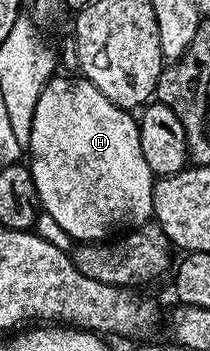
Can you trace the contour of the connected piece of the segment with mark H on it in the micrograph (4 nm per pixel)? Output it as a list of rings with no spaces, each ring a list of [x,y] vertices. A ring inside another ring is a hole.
[[[53,75],[34,106],[34,124],[26,145],[32,151],[36,199],[70,238],[104,242],[129,226],[149,223],[154,177],[142,158],[137,117],[106,98],[83,76],[60,75]]]

